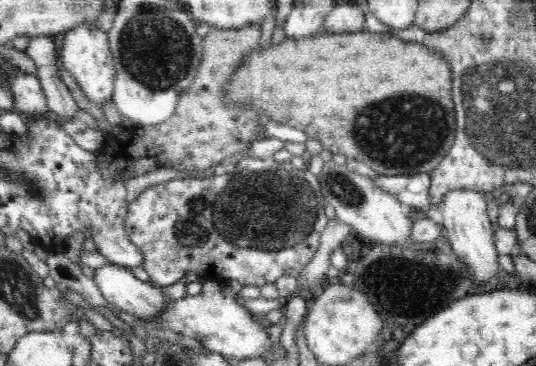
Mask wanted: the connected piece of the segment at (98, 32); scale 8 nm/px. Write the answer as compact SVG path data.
M81 25L66 33L59 56L60 67L65 68L66 70L68 70L68 72L70 72L70 74L72 74L72 76L74 76L80 88L86 95L86 98L90 102L98 105L101 110L101 104L104 101L109 101L113 98L113 84L116 76L113 56L111 55L108 43L109 39L106 32L103 32L101 29Z

